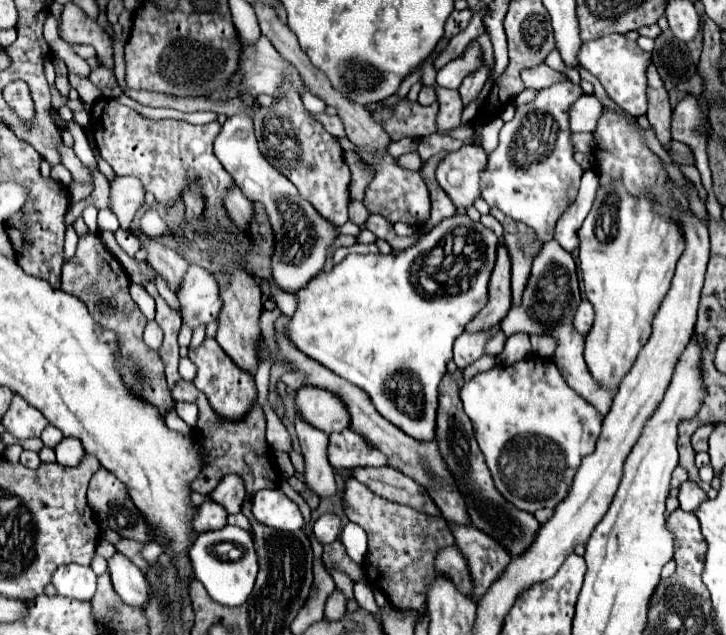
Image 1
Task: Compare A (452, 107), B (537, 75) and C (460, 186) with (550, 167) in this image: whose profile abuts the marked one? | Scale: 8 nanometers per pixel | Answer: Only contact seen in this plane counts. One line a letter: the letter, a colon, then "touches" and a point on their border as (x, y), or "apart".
A: apart
B: touches (553, 83)
C: touches (480, 176)

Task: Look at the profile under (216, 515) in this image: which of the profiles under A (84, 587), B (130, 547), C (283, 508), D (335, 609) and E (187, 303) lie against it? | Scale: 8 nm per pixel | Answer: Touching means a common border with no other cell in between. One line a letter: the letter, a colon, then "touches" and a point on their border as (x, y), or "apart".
A: apart
B: apart
C: apart
D: apart
E: apart

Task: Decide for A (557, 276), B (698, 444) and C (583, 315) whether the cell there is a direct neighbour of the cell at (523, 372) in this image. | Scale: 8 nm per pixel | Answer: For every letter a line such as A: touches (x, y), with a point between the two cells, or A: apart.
A: touches (574, 389)
B: apart
C: apart

